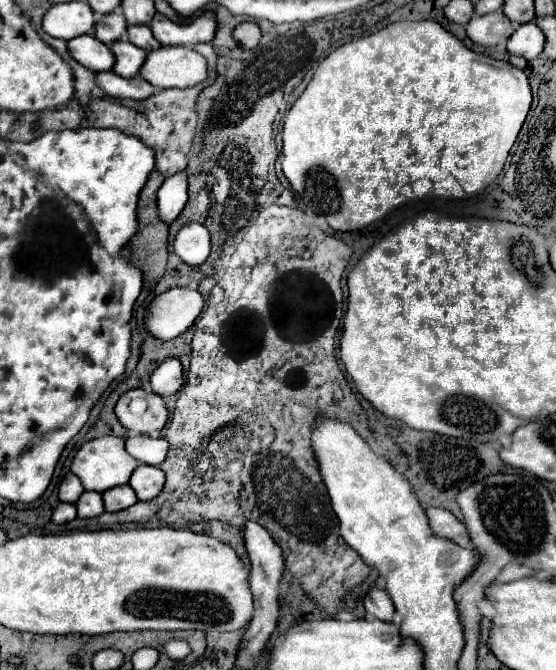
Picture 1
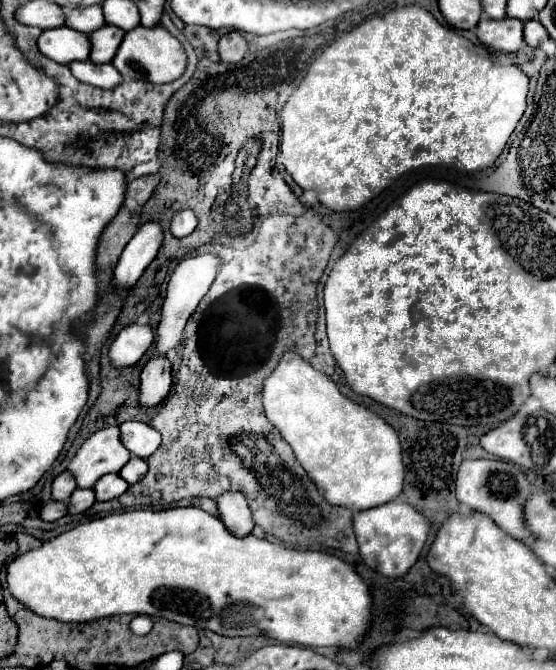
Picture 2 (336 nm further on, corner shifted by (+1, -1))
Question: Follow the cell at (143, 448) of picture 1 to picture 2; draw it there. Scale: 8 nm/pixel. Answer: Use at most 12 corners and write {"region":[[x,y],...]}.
{"region":[[147,423],[121,425],[121,443],[139,459],[161,445]]}

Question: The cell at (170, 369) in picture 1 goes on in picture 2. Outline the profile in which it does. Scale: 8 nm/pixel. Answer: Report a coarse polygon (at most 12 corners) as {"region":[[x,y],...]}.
{"region":[[215,255],[183,259],[167,285],[157,353],[169,357],[211,287]]}

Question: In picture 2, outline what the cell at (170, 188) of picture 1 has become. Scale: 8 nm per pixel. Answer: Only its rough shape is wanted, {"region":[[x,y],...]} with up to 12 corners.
{"region":[[147,221],[115,267],[115,285],[129,289],[157,257],[163,227]]}

